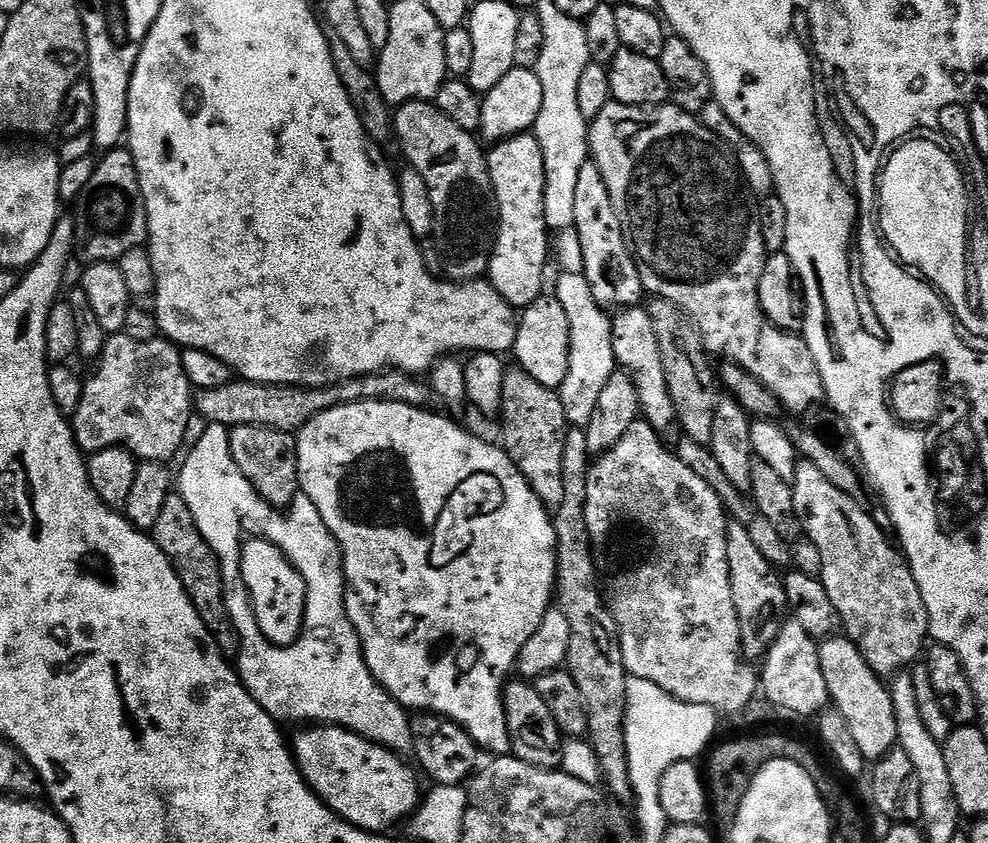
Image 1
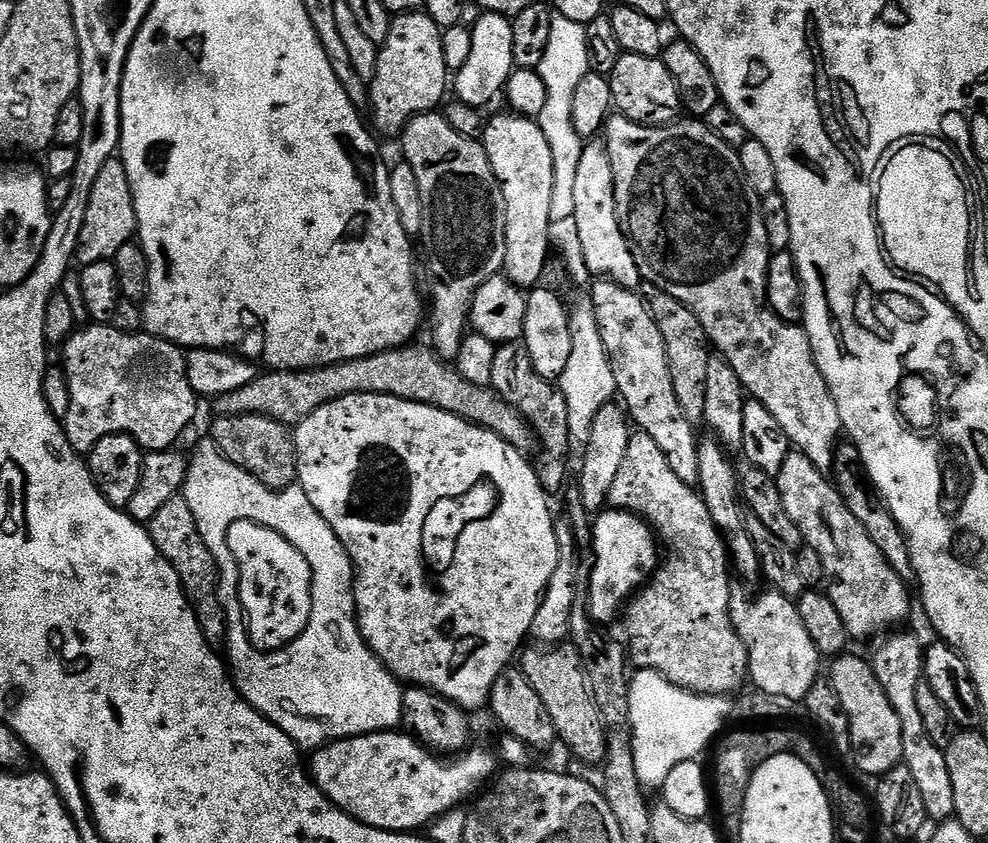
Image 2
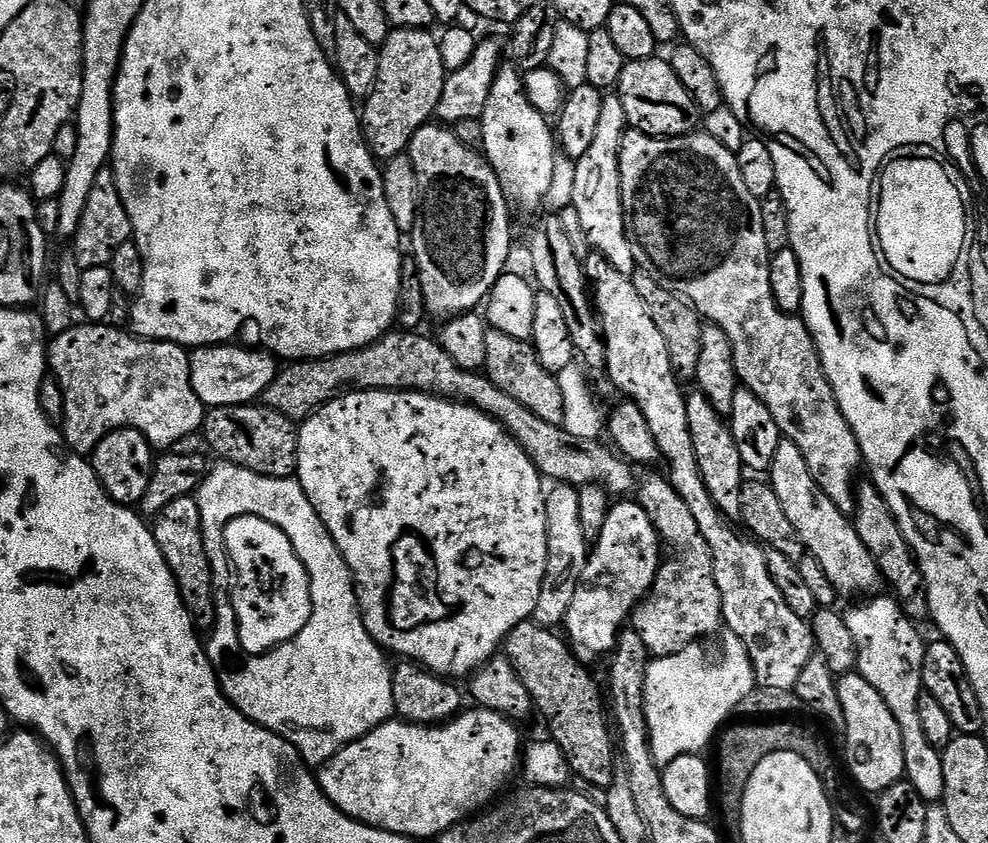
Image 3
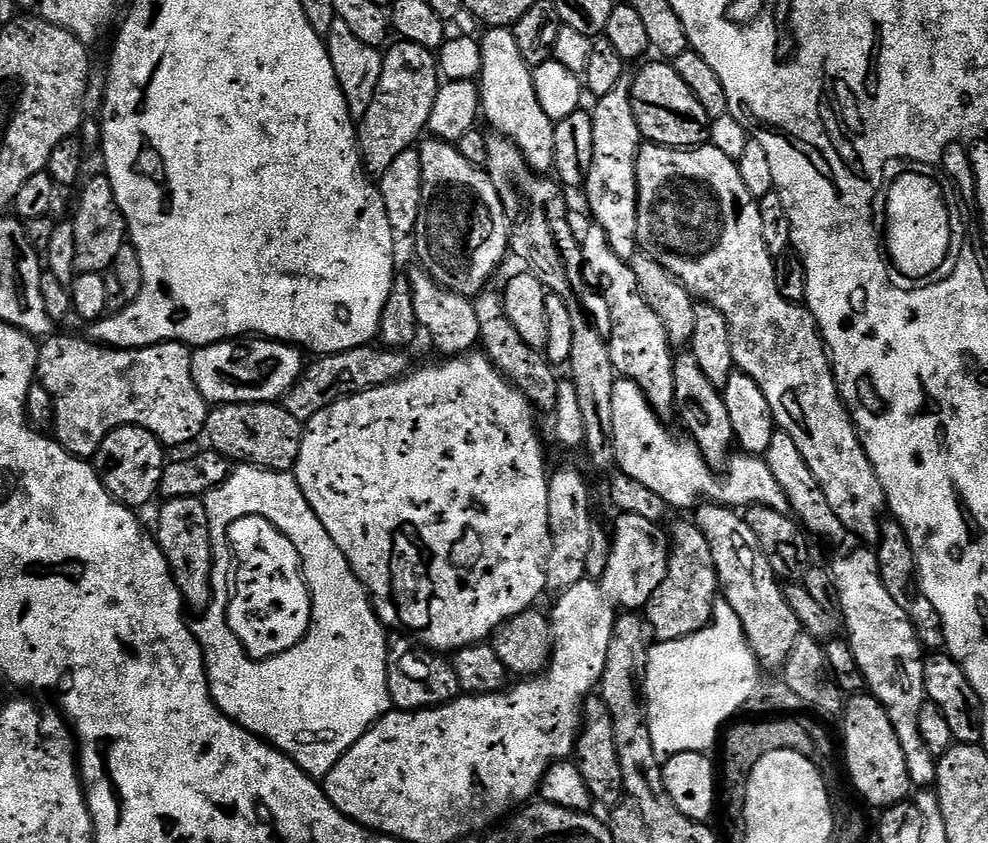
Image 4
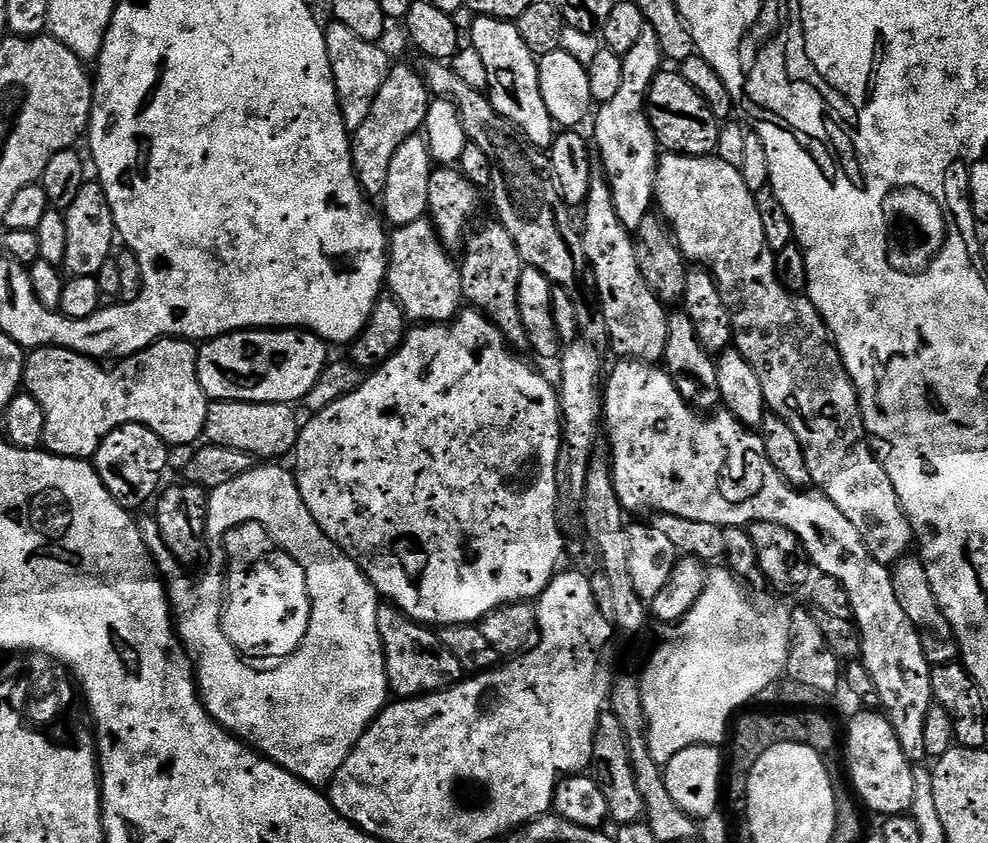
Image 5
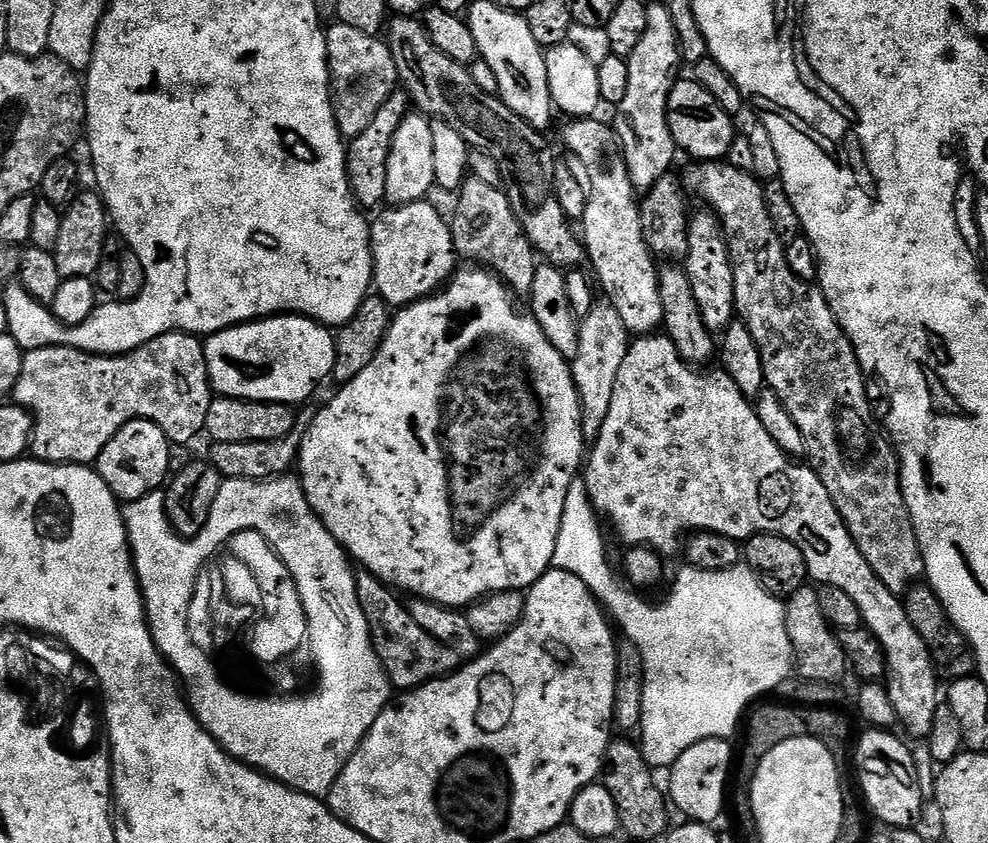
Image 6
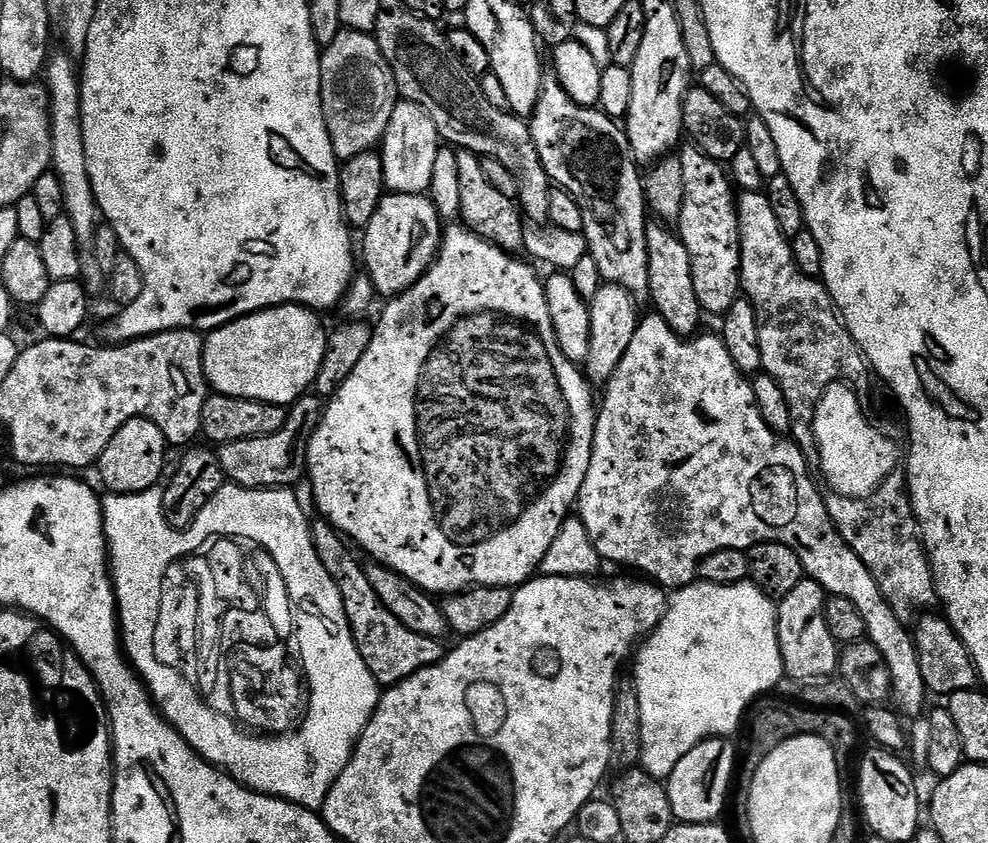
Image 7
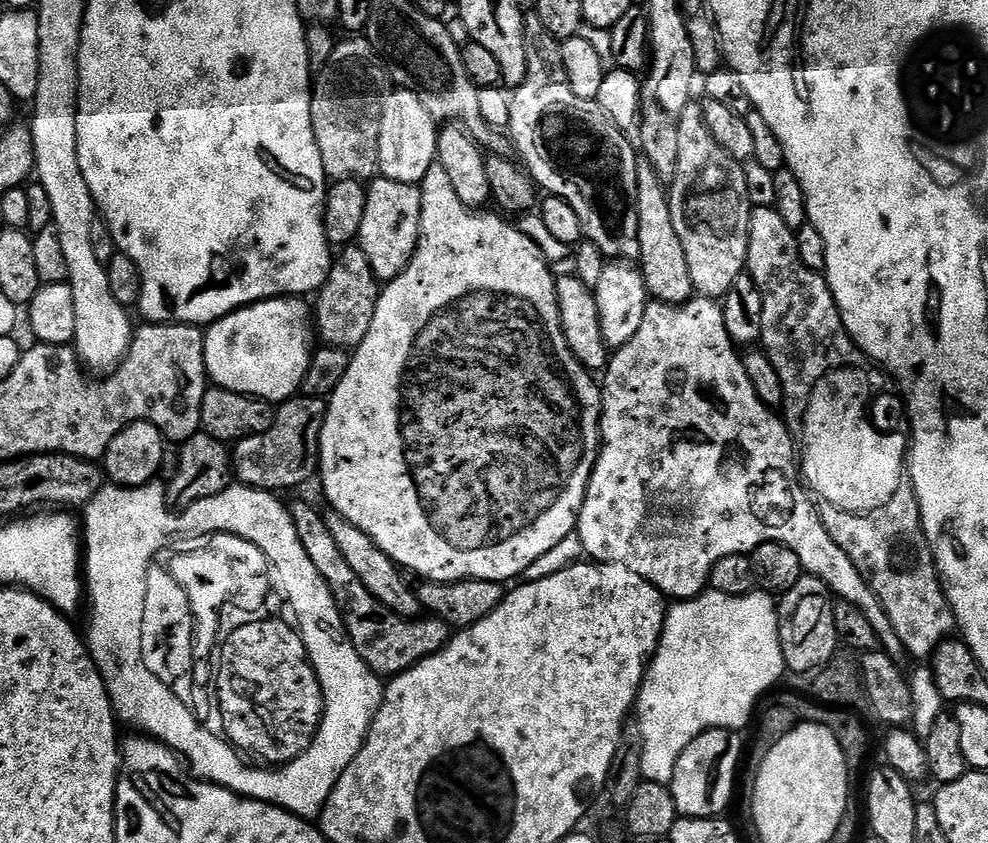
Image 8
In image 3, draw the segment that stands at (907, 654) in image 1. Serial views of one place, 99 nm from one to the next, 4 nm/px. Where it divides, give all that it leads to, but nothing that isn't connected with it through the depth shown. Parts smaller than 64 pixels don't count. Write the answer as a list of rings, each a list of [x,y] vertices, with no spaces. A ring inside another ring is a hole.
[[[786,438],[781,439],[774,453],[770,483],[782,501],[782,510],[786,510],[794,530],[798,530],[798,538],[802,538],[807,555],[813,556],[822,570],[826,570],[826,578],[830,578],[834,590],[841,597],[864,598],[875,593],[876,583],[879,585],[882,577],[870,550],[866,550],[862,538],[858,538],[855,523],[844,516],[842,510],[838,510],[838,506],[826,498],[826,494],[822,494],[822,486],[814,482],[814,474],[810,474],[806,458],[802,458],[802,450],[798,450],[798,446]]]

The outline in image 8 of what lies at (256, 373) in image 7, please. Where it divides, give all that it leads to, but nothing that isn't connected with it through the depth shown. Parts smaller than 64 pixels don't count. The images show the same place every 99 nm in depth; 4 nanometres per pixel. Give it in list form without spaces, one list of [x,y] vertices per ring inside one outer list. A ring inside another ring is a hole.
[[[304,298],[262,300],[207,325],[204,369],[217,388],[283,402],[301,391],[314,351],[314,312]]]

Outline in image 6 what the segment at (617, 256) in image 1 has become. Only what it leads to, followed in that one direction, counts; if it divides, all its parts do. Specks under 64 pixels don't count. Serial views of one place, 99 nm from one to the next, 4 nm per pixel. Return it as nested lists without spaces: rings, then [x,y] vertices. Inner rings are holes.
[[[658,2],[648,4],[646,30],[638,46],[626,57],[629,81],[626,96],[615,109],[614,131],[620,142],[620,153],[624,156],[626,170],[633,189],[647,190],[658,182],[658,178],[673,171],[672,163],[678,157],[678,149],[668,126],[668,94],[678,79],[676,71],[682,68],[680,39],[676,37],[670,14]]]

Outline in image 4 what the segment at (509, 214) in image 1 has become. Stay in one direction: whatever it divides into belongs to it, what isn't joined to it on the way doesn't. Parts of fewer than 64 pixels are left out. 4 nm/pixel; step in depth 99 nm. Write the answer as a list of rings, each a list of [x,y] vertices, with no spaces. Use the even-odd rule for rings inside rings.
[[[489,27],[480,40],[480,74],[478,77],[482,116],[493,124],[501,136],[508,136],[522,150],[526,162],[534,171],[548,174],[556,162],[554,146],[555,123],[539,105],[532,81],[533,69],[529,68],[518,50],[511,27]]]

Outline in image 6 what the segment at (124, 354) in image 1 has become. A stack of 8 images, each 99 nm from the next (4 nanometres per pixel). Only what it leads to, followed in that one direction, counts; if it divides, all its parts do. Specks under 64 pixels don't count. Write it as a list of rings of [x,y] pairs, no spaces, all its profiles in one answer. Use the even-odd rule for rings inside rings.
[[[167,332],[146,342],[142,347],[135,348],[133,352],[127,352],[125,356],[95,356],[77,348],[39,348],[33,352],[24,352],[24,361],[20,366],[20,373],[16,378],[16,384],[12,387],[11,394],[11,399],[21,404],[32,415],[30,452],[35,459],[44,460],[48,464],[83,464],[85,466],[95,465],[106,442],[110,442],[110,438],[114,438],[114,434],[118,434],[118,430],[122,430],[122,426],[126,426],[131,420],[154,422],[154,426],[162,429],[171,443],[191,445],[192,439],[204,432],[206,410],[210,410],[210,402],[213,398],[212,385],[208,383],[208,371],[204,369],[204,346],[201,337],[193,336],[191,332]]]

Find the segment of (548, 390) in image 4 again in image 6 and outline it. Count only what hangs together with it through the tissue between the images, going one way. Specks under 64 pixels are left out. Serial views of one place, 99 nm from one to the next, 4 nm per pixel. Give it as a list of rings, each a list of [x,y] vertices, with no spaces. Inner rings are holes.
[[[469,175],[461,183],[456,198],[456,213],[450,216],[450,227],[457,257],[465,256],[465,261],[491,272],[513,293],[531,293],[538,253],[522,230],[503,187],[489,186]]]

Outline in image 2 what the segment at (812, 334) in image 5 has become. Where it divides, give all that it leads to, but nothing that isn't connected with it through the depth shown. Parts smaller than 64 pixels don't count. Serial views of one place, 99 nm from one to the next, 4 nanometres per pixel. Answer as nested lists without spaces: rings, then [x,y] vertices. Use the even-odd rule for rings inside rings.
[[[612,114],[609,115],[602,129],[602,136],[608,145],[610,166],[614,170],[614,198],[616,199],[618,222],[626,242],[634,254],[634,262],[638,262],[641,281],[658,286],[658,290],[678,298],[678,302],[685,304],[694,313],[698,318],[698,322],[702,322],[702,330],[706,330],[709,345],[719,355],[724,357],[724,361],[728,363],[729,368],[734,370],[734,374],[738,374],[743,391],[751,399],[762,402],[762,406],[766,406],[766,410],[770,410],[770,414],[774,414],[775,420],[778,421],[778,426],[782,426],[782,430],[786,430],[786,438],[789,445],[795,451],[802,453],[806,458],[810,458],[810,462],[814,464],[819,472],[831,473],[832,459],[836,456],[836,445],[842,436],[838,406],[830,394],[826,378],[822,378],[822,374],[818,370],[816,359],[812,353],[812,344],[808,341],[807,332],[804,331],[800,324],[787,324],[768,305],[768,262],[770,249],[768,239],[766,238],[766,226],[762,226],[762,218],[760,217],[762,200],[761,197],[755,196],[750,191],[747,182],[744,181],[739,151],[726,146],[726,142],[722,142],[722,138],[714,135],[708,129],[707,124],[696,118],[684,118],[674,124],[649,126],[647,124],[639,124],[633,120],[627,120],[626,117],[619,114]]]

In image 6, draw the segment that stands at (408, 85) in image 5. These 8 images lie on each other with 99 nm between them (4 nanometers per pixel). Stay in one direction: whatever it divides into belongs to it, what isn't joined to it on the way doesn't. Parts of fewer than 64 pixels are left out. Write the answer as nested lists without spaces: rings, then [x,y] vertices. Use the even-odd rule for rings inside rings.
[[[397,90],[382,102],[378,114],[370,121],[370,126],[362,130],[346,144],[346,170],[348,171],[348,185],[352,191],[352,198],[361,209],[379,209],[386,200],[386,166],[390,158],[390,146],[394,142],[394,134],[398,126],[410,115],[410,101],[407,92]]]

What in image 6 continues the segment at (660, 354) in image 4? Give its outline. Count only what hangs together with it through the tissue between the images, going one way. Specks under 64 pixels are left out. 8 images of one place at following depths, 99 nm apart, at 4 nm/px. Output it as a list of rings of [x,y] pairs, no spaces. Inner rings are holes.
[[[576,118],[569,124],[572,125],[564,132],[564,144],[572,155],[571,163],[574,165],[576,175],[580,177],[580,184],[586,194],[582,243],[587,263],[592,263],[592,268],[600,279],[600,288],[604,291],[603,299],[611,304],[614,310],[618,310],[618,318],[622,318],[629,334],[655,333],[664,323],[662,302],[658,298],[658,264],[642,238],[640,205],[634,195],[624,156],[620,153],[620,142],[616,138],[615,131],[609,125],[607,128],[600,118]]]

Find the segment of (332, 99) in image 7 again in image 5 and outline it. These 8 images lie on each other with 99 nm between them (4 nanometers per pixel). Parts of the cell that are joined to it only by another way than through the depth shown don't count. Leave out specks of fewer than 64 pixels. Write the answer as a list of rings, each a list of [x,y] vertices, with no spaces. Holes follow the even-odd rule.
[[[335,22],[329,24],[330,26],[327,25],[324,28],[324,37],[326,38],[326,54],[330,58],[330,70],[338,94],[338,106],[342,110],[342,118],[346,127],[355,130],[358,126],[362,126],[362,122],[366,122],[370,114],[370,106],[374,106],[374,98],[378,98],[378,90],[382,90],[382,82],[386,82],[388,77],[390,61],[388,61],[387,54],[380,49],[379,43],[371,44],[358,38],[358,34],[350,30],[350,26],[342,26]]]

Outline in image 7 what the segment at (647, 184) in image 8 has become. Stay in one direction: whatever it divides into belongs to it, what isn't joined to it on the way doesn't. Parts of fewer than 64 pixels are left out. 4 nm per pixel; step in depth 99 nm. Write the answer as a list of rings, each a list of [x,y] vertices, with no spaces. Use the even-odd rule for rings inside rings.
[[[652,222],[646,230],[646,254],[650,276],[648,296],[656,307],[653,308],[655,315],[662,317],[666,326],[670,326],[670,330],[674,330],[681,338],[697,335],[701,331],[702,309],[698,302],[698,294],[694,290],[694,274],[686,246],[671,227],[660,222]]]

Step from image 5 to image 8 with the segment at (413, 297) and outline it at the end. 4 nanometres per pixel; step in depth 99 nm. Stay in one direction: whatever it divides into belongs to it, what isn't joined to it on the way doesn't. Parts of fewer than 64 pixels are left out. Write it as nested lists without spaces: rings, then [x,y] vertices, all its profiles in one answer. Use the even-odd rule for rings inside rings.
[[[383,178],[371,181],[358,246],[366,254],[370,270],[374,270],[377,280],[381,282],[393,280],[406,270],[420,241],[421,222],[422,194],[417,185]]]

